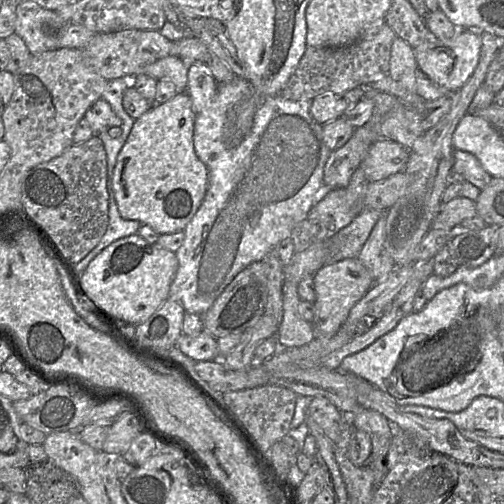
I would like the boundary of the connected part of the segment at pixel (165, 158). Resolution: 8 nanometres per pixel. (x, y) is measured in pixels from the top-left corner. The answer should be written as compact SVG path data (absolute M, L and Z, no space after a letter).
M187 93L152 106L135 119L120 150L110 185L122 218L136 220L159 234L183 231L201 205L206 193L208 171L194 149L196 113Z

